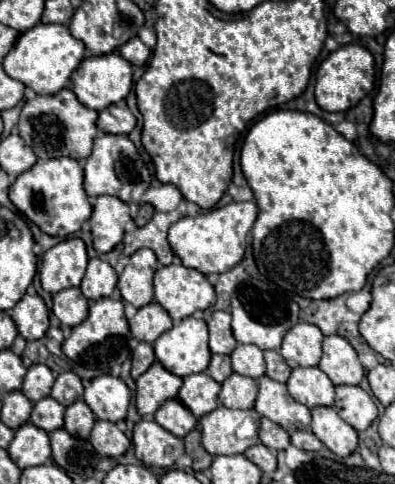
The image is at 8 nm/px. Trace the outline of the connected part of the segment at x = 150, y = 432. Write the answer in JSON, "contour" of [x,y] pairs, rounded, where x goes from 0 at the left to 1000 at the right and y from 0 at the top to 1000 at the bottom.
{"contour":[[[357,866],[337,882],[342,940],[372,965],[433,965],[463,936],[463,911],[387,866]]]}

